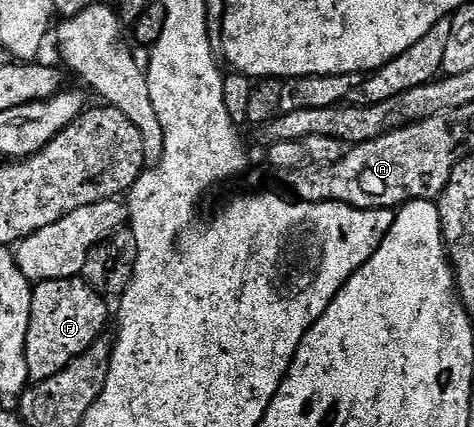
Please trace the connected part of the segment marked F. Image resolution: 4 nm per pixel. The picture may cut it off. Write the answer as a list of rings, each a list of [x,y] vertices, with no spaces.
[[[83,278],[70,280],[42,280],[32,289],[30,326],[26,334],[26,366],[29,381],[45,380],[58,374],[74,358],[78,358],[94,341],[101,339],[104,323],[108,320],[105,297],[95,292]]]

